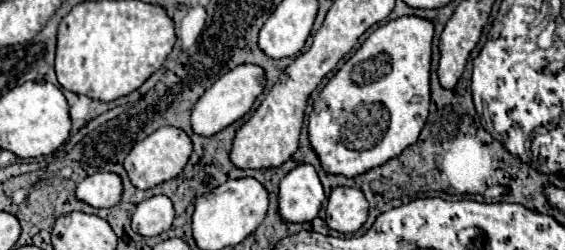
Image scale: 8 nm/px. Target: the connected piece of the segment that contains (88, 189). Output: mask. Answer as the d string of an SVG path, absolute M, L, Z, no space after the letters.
M98 172L76 186L76 198L94 208L112 208L122 196L122 180L112 172Z

